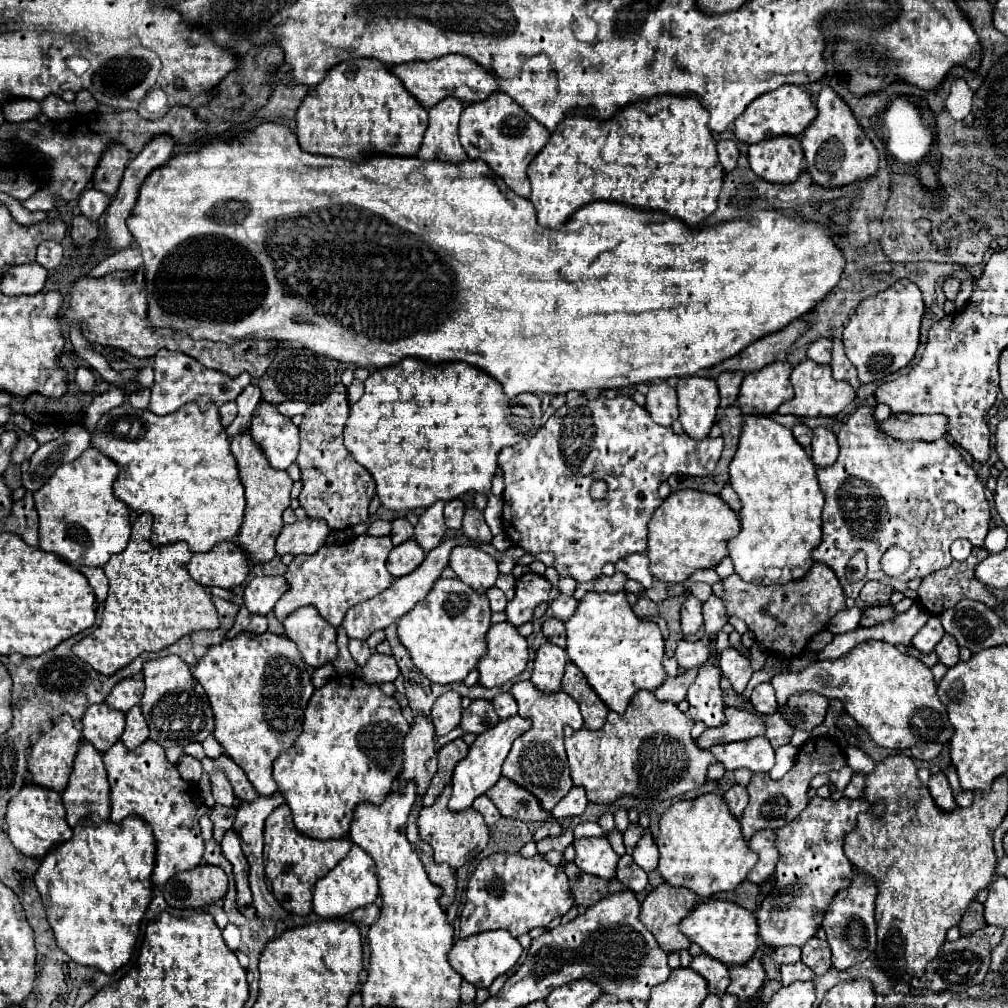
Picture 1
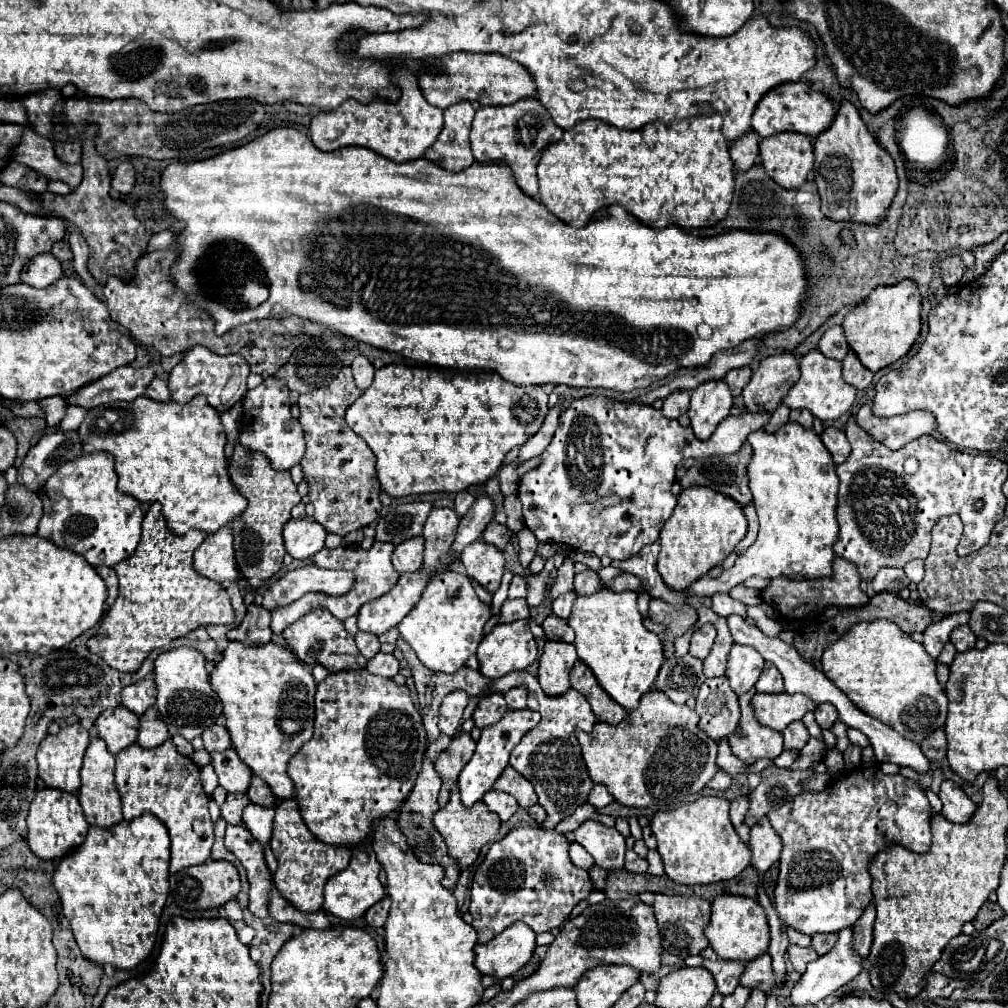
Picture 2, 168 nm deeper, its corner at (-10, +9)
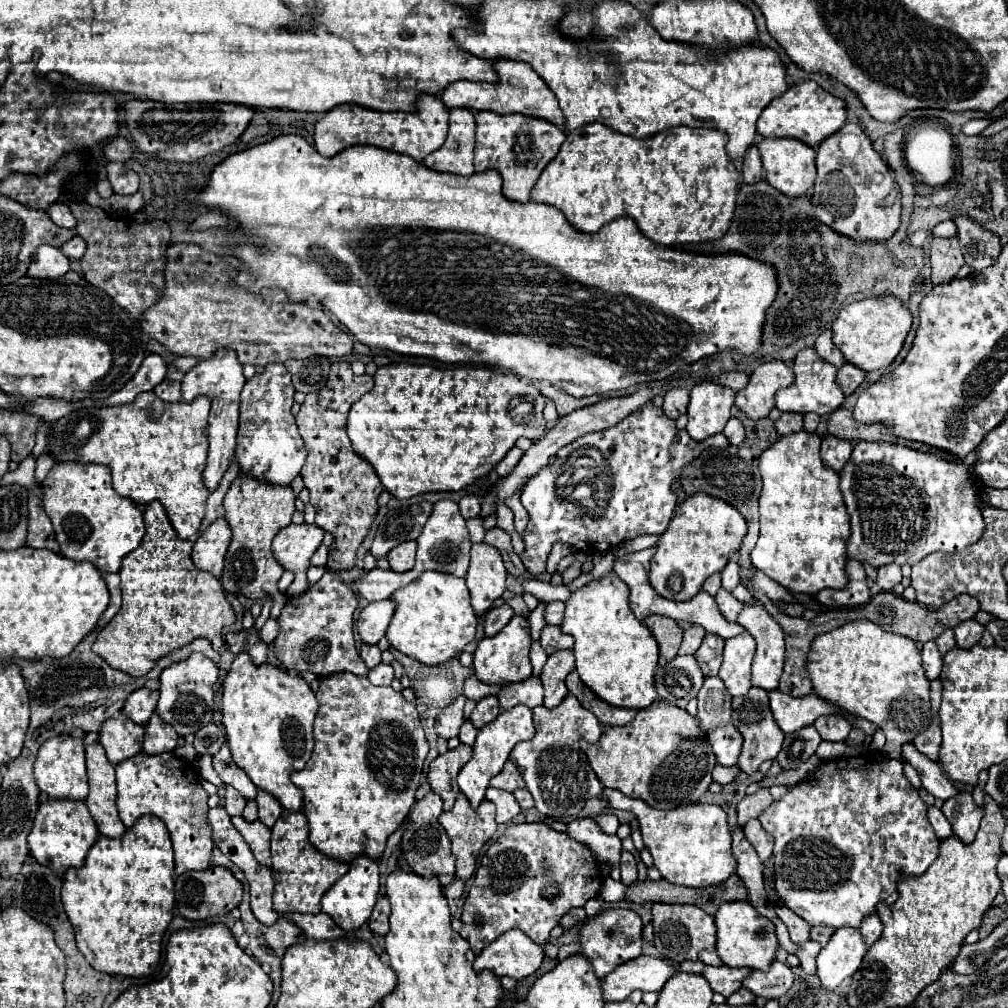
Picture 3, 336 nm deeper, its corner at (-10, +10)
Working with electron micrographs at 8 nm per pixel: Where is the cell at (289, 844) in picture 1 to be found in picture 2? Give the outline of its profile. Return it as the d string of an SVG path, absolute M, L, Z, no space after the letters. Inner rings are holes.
M281 800L275 810L273 818L273 836L271 836L271 848L277 858L277 872L273 874L273 882L279 890L279 894L301 912L317 912L323 904L323 888L325 882L335 876L337 872L347 868L347 862L351 860L351 850L341 846L329 846L321 840L317 840L305 826L297 802Z

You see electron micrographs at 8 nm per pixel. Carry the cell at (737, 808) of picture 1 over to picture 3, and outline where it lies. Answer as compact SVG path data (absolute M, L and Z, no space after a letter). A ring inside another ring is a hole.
M737 825L731 833L733 833L733 855L737 861L737 873L747 885L748 900L763 917L775 921L777 913L773 907L767 905L767 897L763 889L763 863L757 857L755 847L743 835L743 827Z

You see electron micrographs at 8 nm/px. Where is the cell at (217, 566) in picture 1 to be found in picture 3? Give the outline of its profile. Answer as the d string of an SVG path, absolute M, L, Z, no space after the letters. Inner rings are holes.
M217 519L193 545L191 559L195 567L215 577L221 577L229 543L231 543L231 529L225 519Z

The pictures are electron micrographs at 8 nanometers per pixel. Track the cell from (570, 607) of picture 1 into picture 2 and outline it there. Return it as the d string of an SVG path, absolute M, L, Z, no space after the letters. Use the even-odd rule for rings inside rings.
M565 592L565 594L561 594L555 602L553 602L553 614L555 616L559 616L559 618L569 618L569 614L571 614L571 606L573 606L573 602L575 602L575 594L573 592Z

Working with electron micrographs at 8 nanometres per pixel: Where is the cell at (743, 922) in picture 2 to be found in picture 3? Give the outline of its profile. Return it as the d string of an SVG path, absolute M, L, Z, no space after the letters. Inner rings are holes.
M729 901L723 903L715 913L717 925L717 953L721 961L729 967L749 967L749 969L769 969L779 947L775 937L775 925L757 913L749 901Z

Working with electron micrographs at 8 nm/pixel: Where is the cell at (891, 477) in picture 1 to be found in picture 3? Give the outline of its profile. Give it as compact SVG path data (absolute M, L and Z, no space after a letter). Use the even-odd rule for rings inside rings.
M859 441L853 447L851 459L839 471L841 493L847 513L851 517L851 537L847 541L847 557L857 559L871 569L879 569L889 563L915 565L923 557L935 551L957 553L977 543L985 531L985 519L981 513L983 483L977 477L975 465L951 461L939 453L923 453L905 445L883 445Z

